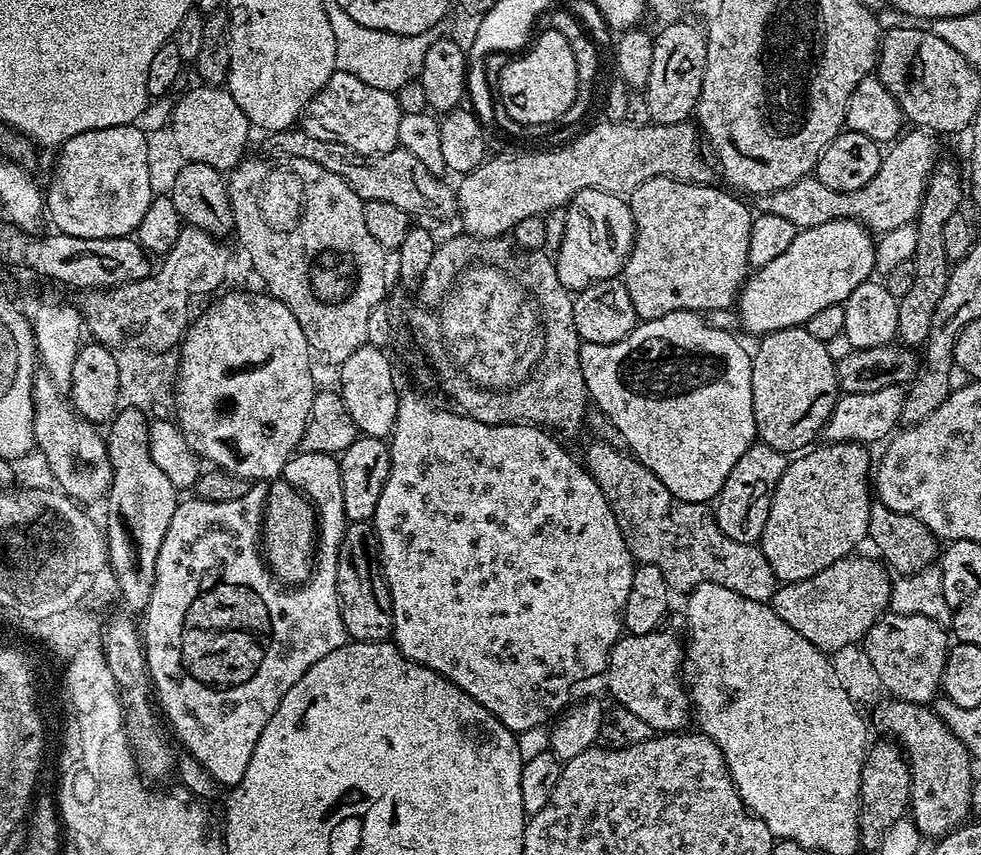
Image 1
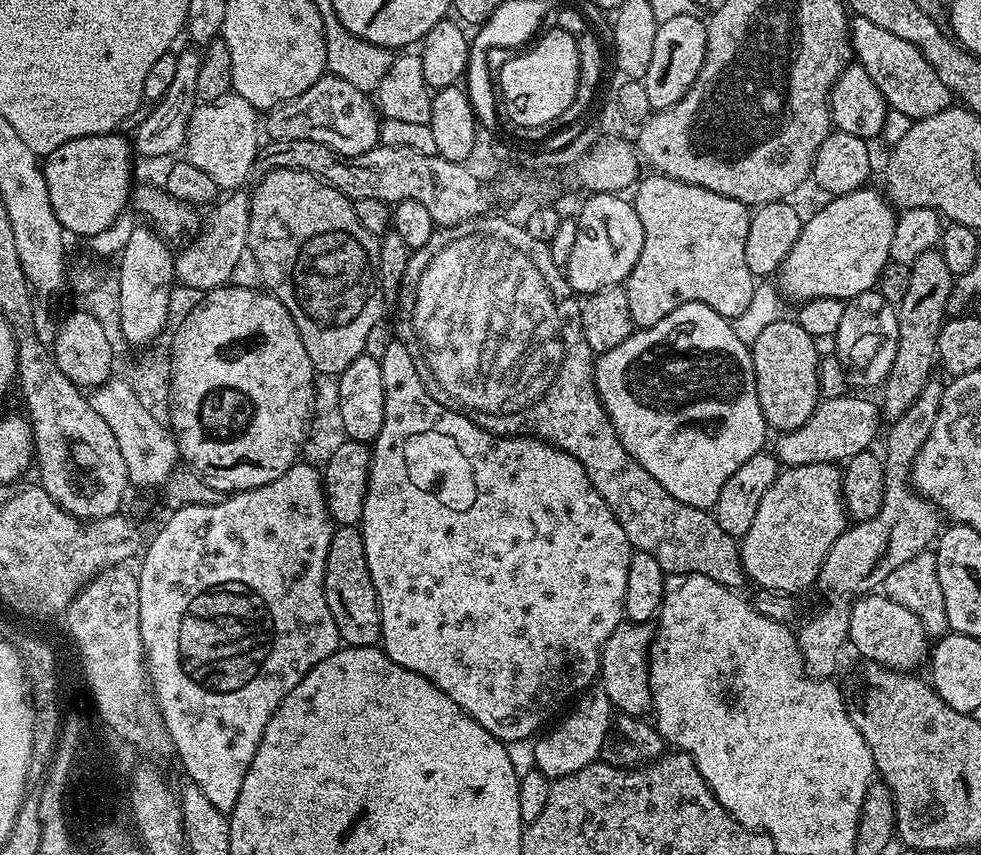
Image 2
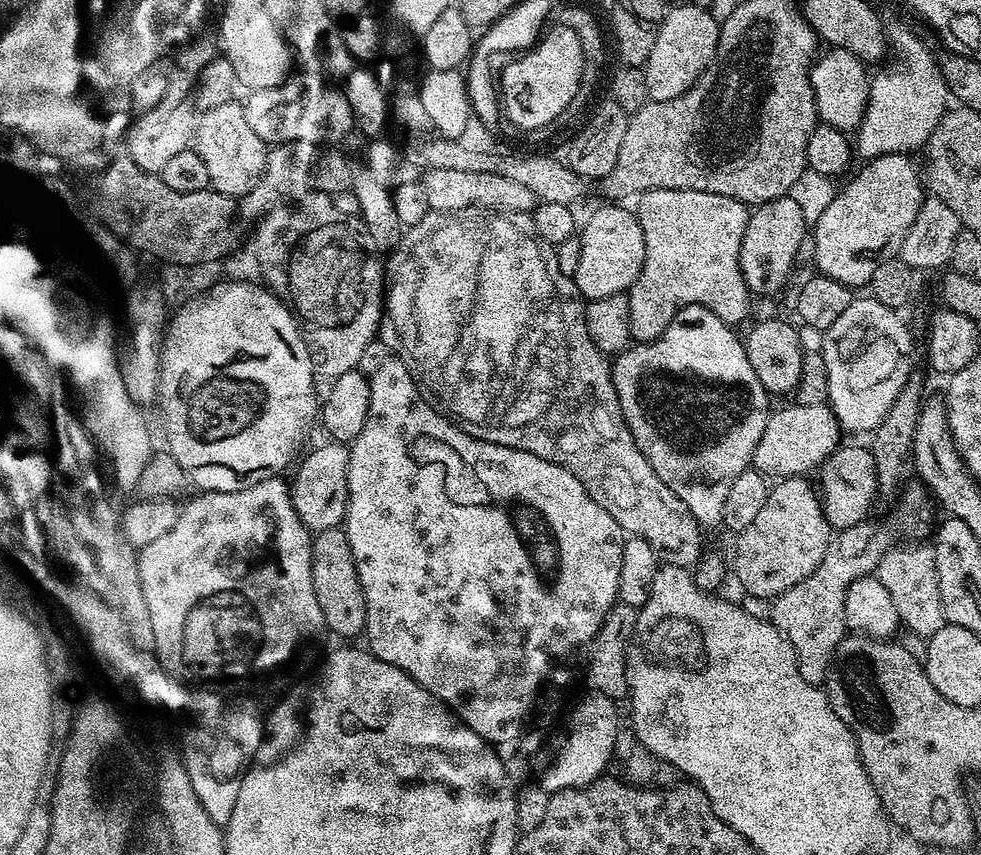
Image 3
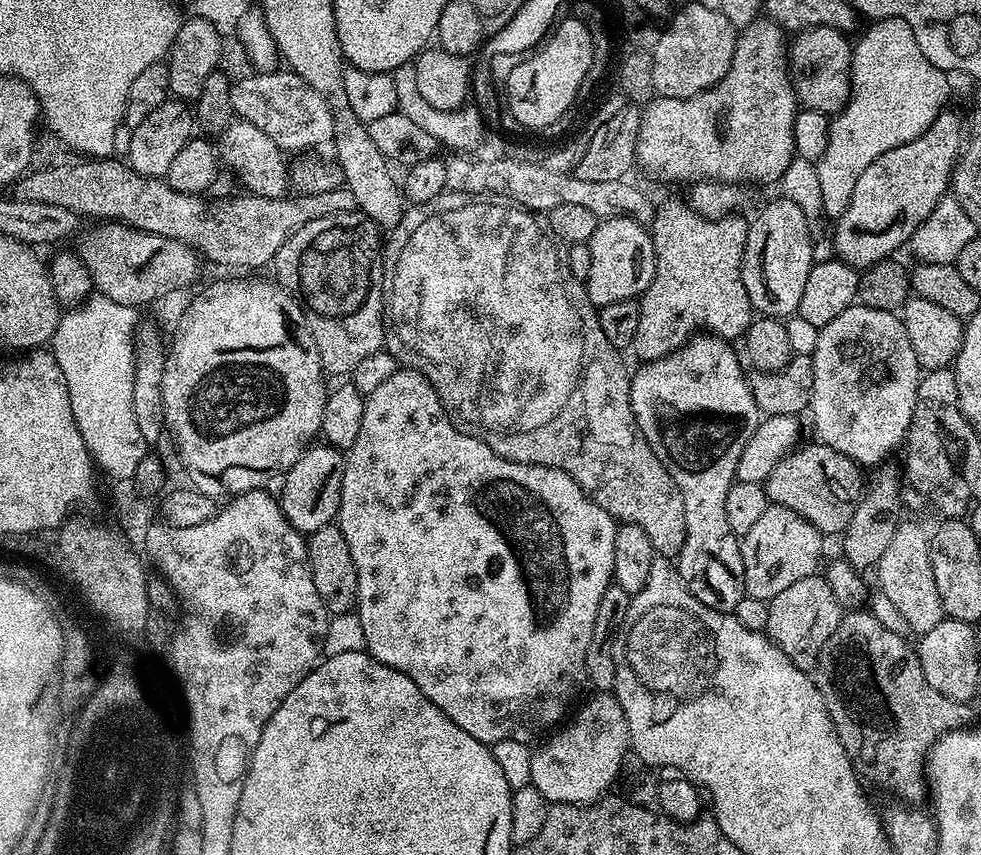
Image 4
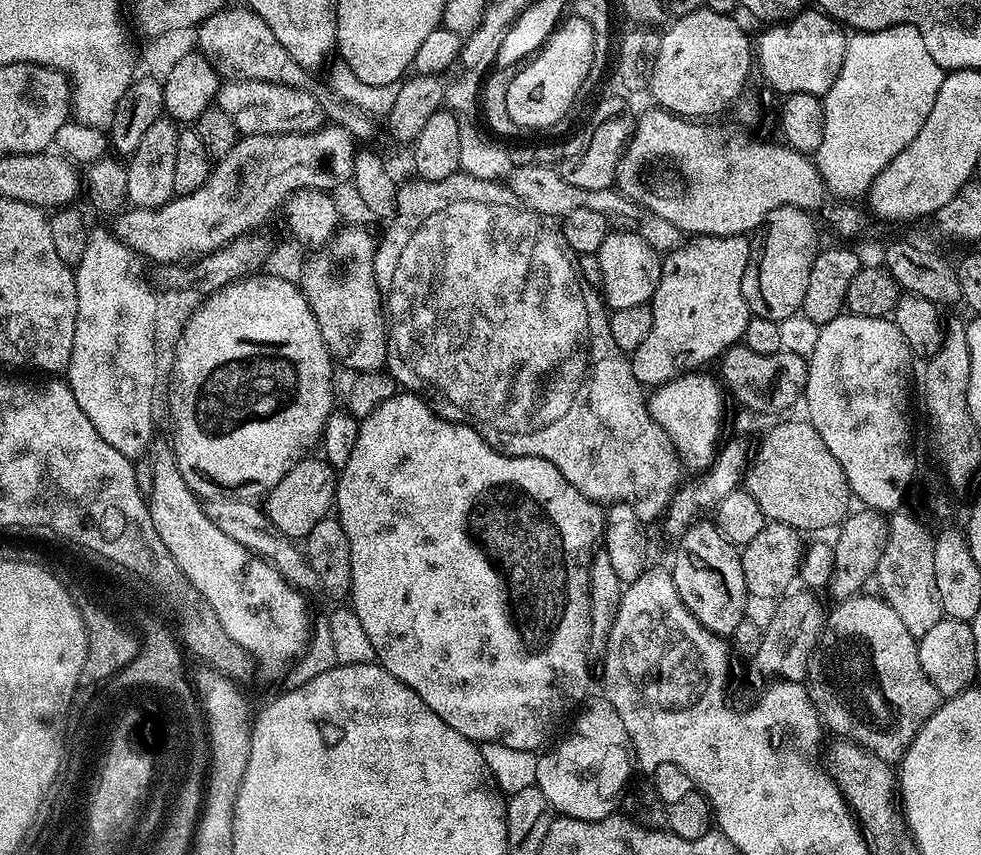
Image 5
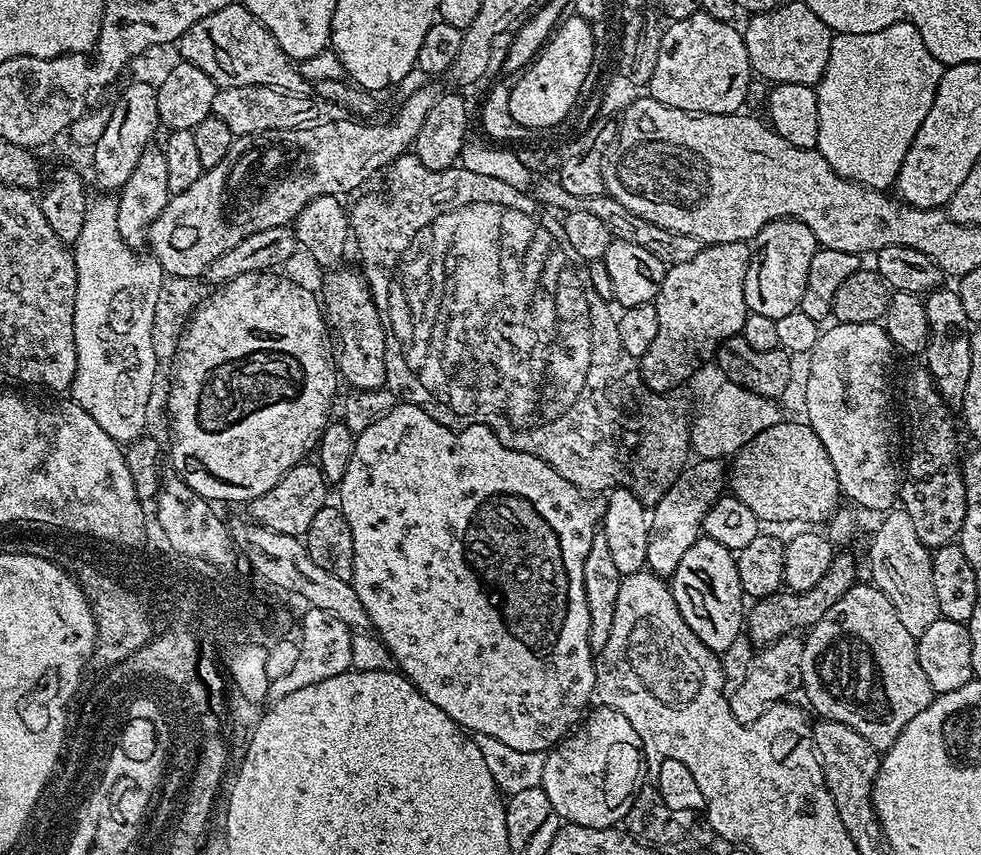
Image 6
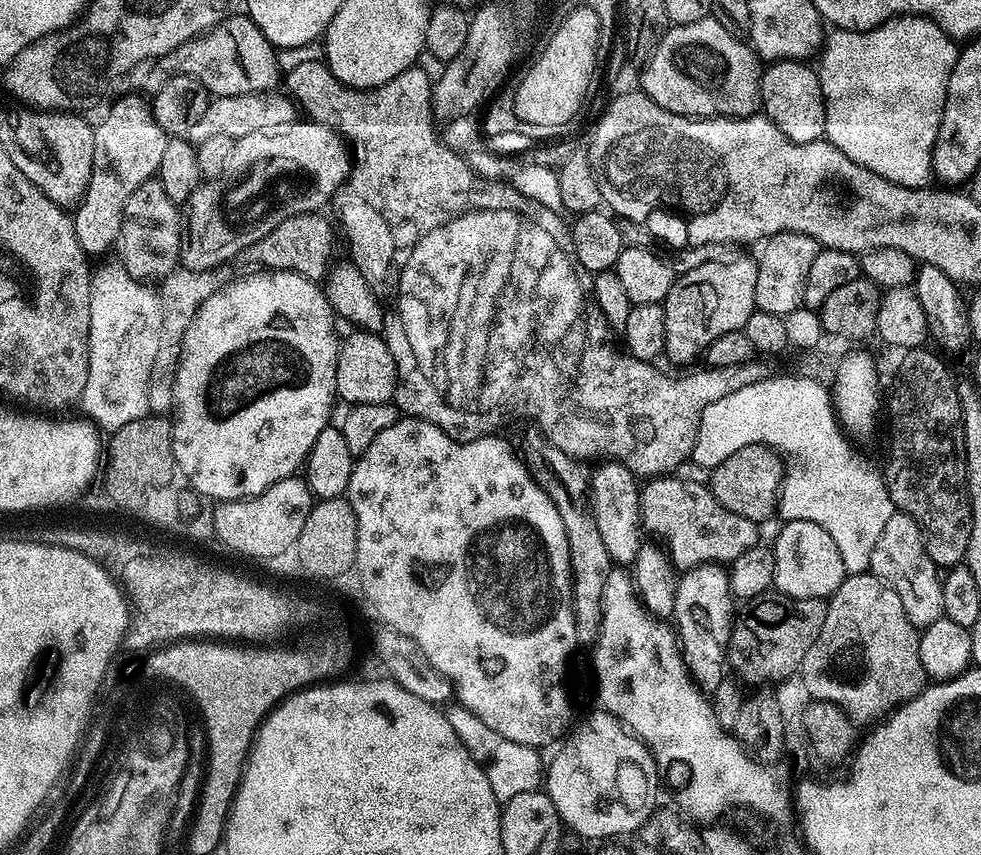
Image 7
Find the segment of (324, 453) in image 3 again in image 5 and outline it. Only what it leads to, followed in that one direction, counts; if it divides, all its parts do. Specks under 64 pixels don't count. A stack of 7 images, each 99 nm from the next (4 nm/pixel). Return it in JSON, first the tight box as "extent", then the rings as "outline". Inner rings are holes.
{"extent":[266,458,337,538],"outline":[[[323,458],[312,459],[299,460],[282,478],[282,482],[278,482],[278,486],[274,486],[267,493],[266,515],[271,527],[282,536],[307,538],[310,530],[314,530],[314,526],[318,526],[318,522],[333,511],[336,502],[337,469]]]}

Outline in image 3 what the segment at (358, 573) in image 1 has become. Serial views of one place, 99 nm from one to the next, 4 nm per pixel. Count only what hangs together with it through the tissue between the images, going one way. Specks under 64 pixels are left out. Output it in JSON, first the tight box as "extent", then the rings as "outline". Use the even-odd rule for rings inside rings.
{"extent":[312,527,366,636],"outline":[[[343,527],[315,533],[312,541],[312,573],[314,595],[318,597],[318,606],[322,606],[325,629],[336,636],[361,635],[366,626],[366,598],[362,594],[358,566]]]}

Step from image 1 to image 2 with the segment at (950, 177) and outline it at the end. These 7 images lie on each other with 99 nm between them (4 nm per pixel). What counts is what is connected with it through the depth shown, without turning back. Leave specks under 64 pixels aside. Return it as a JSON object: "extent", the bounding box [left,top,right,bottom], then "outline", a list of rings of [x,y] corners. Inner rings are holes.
{"extent":[882,248,953,422],"outline":[[[936,248],[926,250],[926,254],[918,254],[918,258],[910,265],[910,287],[906,290],[906,298],[902,298],[902,302],[896,308],[898,320],[897,353],[894,355],[893,366],[882,383],[882,391],[884,390],[882,416],[885,421],[893,422],[902,418],[902,414],[906,414],[906,410],[910,410],[910,406],[914,406],[918,394],[922,394],[922,390],[928,385],[928,381],[933,379],[932,367],[935,369],[938,364],[936,354],[938,334],[942,330],[946,319],[953,283],[952,271],[946,267],[946,261],[942,259],[942,254]]]}

